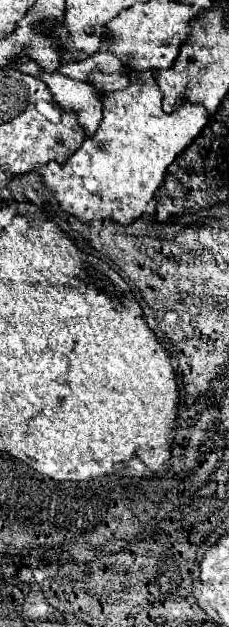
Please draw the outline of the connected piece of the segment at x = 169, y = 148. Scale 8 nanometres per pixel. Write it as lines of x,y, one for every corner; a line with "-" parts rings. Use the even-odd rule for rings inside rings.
131,72
129,86
125,90
103,96
103,122
95,138
85,140
65,164
49,162
47,166
41,166
37,170
43,186
53,192
55,200
67,214
79,218
83,224
89,224
95,218
109,218
121,226
129,226
131,222
141,218
141,214
147,210
147,204
153,200
157,188
161,186
167,166
191,145
193,138
197,138
197,134
207,124
207,112
201,104
179,104
173,114
165,114
161,110
159,100
161,92
155,84
153,74

